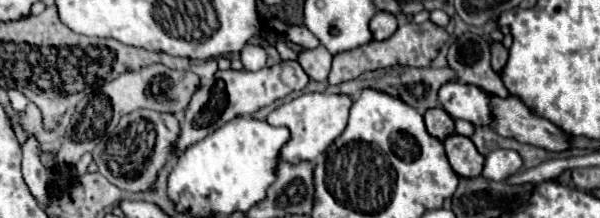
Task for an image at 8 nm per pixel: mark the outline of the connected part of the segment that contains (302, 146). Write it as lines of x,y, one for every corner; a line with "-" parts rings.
301,94
295,100
283,104
267,116
267,122
273,126
287,126
291,130
291,140
281,150
281,160
287,162
313,162
321,152
325,152
345,130
349,108
353,100
345,94

